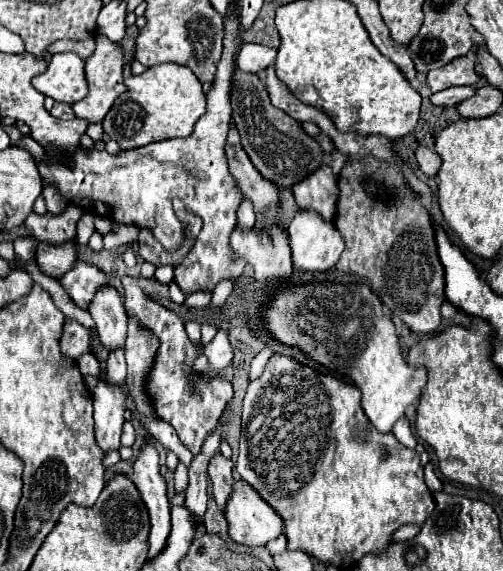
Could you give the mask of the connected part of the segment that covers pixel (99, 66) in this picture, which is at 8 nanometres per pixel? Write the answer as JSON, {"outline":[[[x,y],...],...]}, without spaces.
{"outline":[[[98,33],[96,35],[96,51],[92,53],[92,57],[86,59],[86,81],[88,81],[90,91],[82,101],[72,105],[76,117],[88,119],[90,123],[96,123],[96,121],[104,119],[104,115],[110,111],[116,97],[124,93],[124,75],[122,75],[124,65],[126,65],[124,47],[120,43],[116,43],[116,41],[108,41],[108,37]]]}

